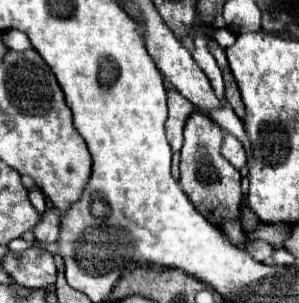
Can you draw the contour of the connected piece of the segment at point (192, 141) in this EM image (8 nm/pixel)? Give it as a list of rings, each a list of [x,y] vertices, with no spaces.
[[[194,111],[184,125],[184,147],[180,159],[180,185],[194,207],[214,225],[222,225],[224,219],[236,219],[240,213],[240,171],[234,169],[220,153],[222,129],[204,113]]]

